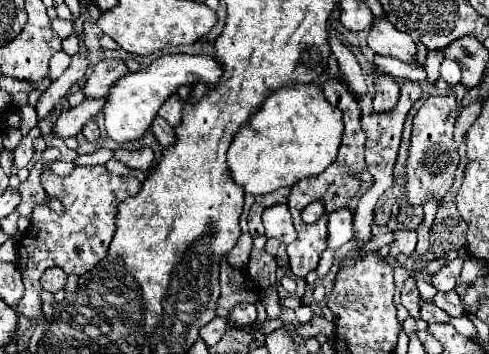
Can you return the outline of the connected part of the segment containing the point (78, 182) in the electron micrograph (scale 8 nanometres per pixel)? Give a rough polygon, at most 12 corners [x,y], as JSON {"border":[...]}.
{"border":[[105,166],[41,174],[65,214],[39,204],[17,244],[25,294],[41,314],[45,268],[81,276],[115,234],[117,206],[141,190]]}

